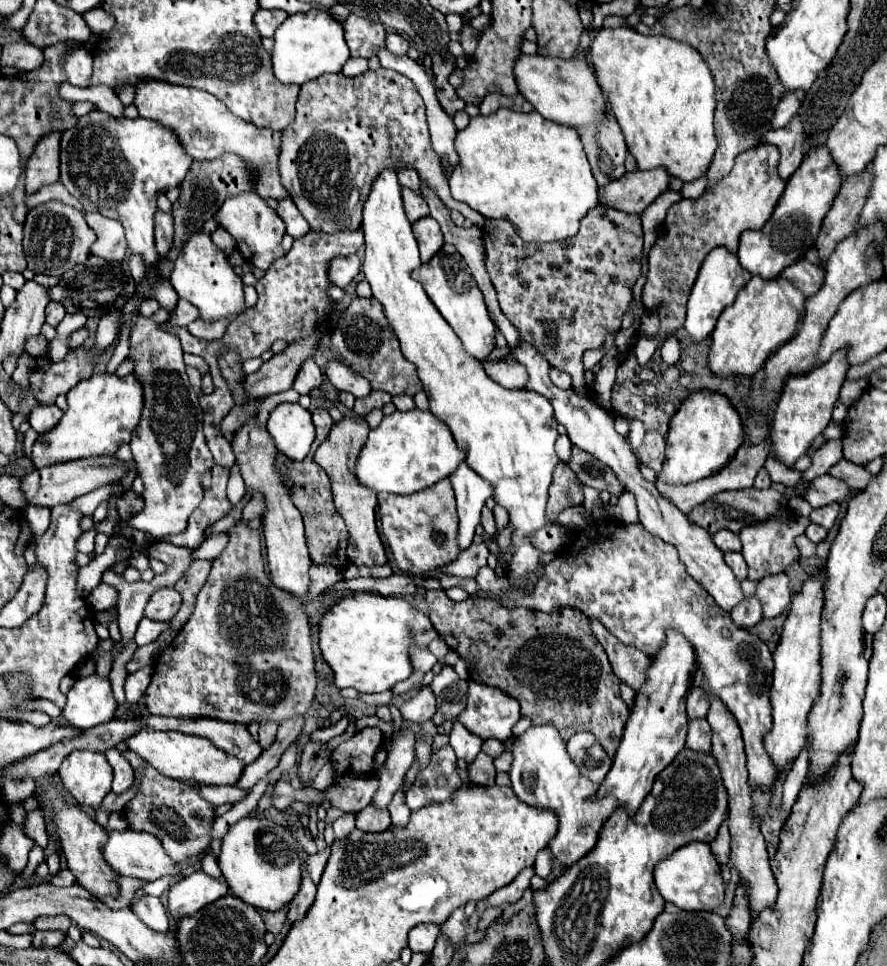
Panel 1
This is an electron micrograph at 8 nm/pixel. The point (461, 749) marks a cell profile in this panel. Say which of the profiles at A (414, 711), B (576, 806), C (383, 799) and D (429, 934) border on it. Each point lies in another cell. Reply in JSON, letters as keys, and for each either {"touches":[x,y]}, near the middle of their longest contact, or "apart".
{"A":"apart","B":"apart","C":"apart","D":"apart"}

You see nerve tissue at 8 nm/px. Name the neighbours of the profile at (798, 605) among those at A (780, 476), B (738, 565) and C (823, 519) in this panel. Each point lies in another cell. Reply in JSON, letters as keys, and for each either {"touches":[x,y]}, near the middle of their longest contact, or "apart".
{"A":"apart","B":"apart","C":"apart"}

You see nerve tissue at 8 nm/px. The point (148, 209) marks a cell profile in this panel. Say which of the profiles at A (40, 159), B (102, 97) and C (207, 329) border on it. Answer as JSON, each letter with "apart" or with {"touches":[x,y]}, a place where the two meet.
{"A":{"touches":[59,157]},"B":{"touches":[107,113]},"C":"apart"}

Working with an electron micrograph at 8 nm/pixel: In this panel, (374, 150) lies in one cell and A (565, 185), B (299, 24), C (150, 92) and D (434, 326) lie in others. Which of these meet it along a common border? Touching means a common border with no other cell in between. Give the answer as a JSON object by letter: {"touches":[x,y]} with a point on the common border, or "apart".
{"A":{"touches":[463,202]},"B":{"touches":[319,75]},"C":{"touches":[277,166]},"D":{"touches":[370,190]}}

